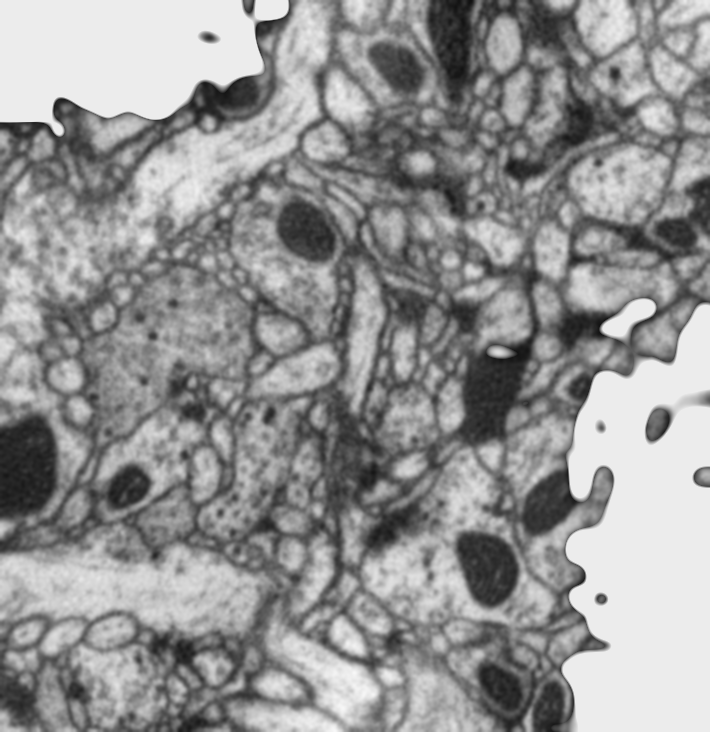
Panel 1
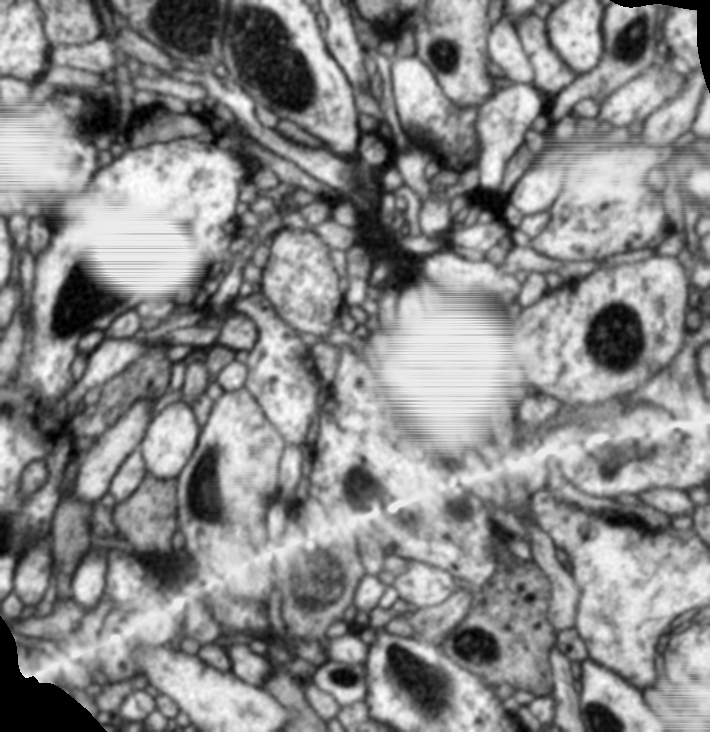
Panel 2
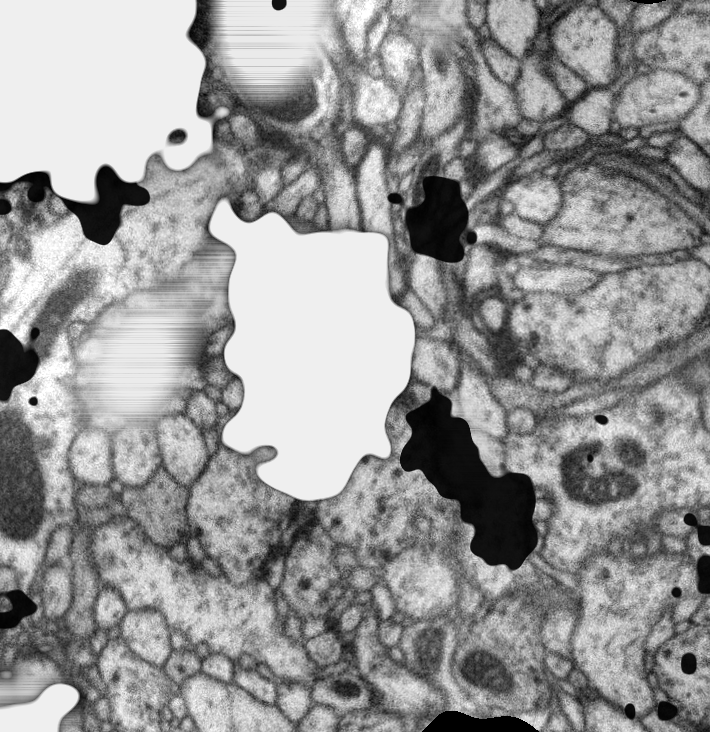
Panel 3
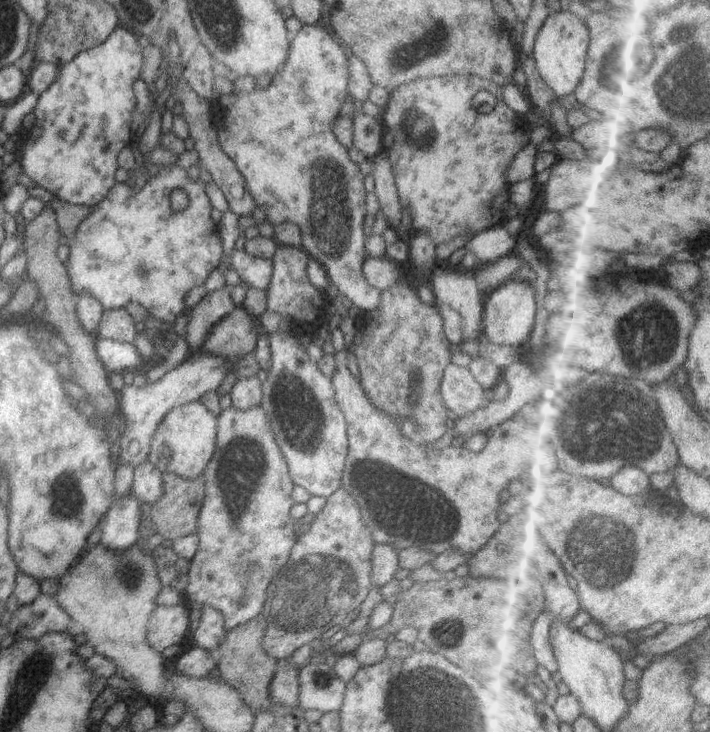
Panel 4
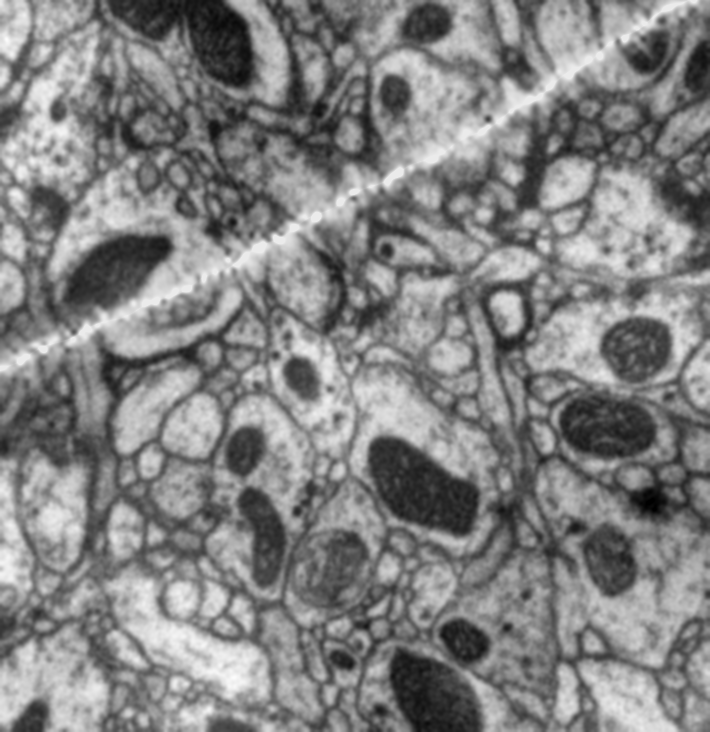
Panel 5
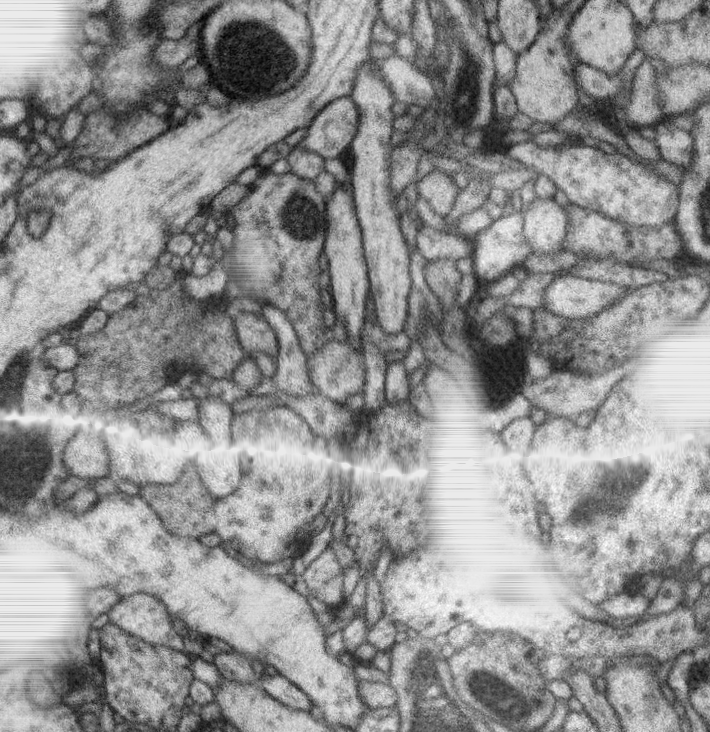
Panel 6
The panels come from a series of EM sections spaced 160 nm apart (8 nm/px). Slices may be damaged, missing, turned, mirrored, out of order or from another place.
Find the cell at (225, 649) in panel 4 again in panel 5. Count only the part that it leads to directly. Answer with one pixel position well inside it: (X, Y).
(295, 689)

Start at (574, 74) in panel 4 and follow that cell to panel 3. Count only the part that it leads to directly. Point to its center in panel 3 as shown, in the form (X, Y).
(586, 42)

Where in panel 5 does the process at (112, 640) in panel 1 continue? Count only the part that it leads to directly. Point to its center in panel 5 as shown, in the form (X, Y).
(181, 599)

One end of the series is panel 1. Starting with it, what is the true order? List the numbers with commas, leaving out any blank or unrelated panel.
1, 6, 3, 2, 5, 4

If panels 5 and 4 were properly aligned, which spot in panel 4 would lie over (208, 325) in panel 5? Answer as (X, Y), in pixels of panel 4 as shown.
(199, 337)

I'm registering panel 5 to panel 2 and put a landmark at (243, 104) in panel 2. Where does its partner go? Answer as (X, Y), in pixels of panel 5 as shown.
(208, 104)

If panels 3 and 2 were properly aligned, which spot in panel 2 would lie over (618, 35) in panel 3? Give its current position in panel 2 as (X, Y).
(624, 19)

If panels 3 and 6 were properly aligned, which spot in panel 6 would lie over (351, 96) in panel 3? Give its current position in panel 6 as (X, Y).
(350, 66)

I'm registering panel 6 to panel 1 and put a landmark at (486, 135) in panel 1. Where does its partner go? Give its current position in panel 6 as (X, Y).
(490, 128)

